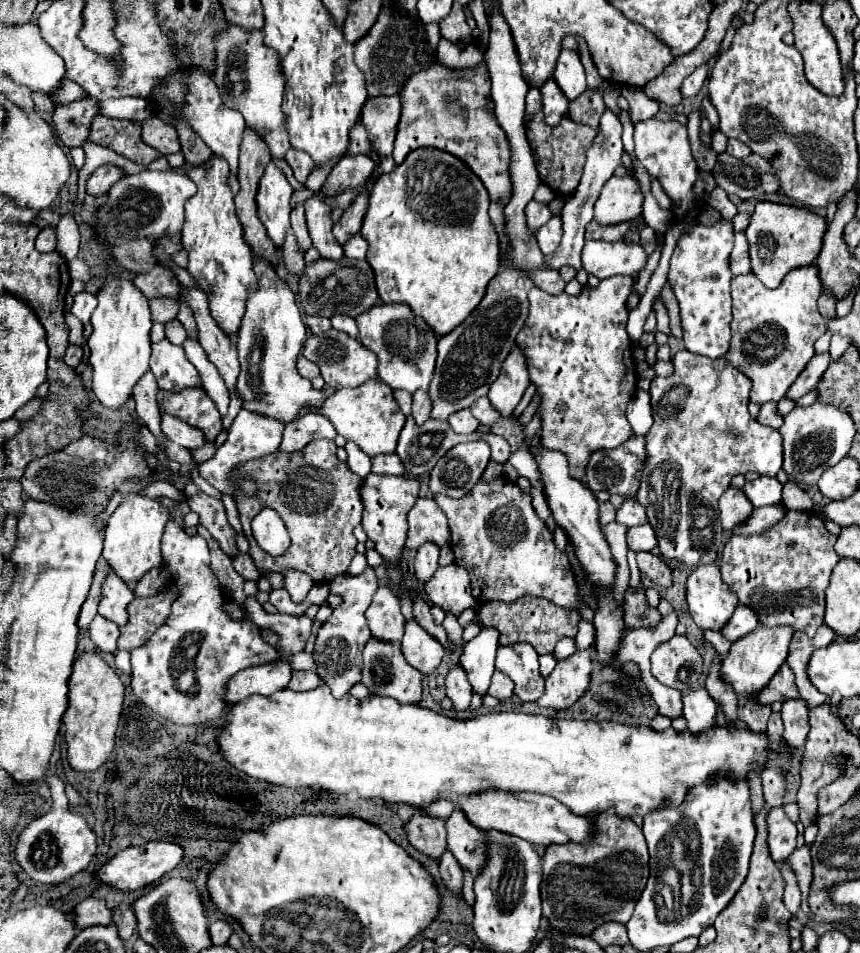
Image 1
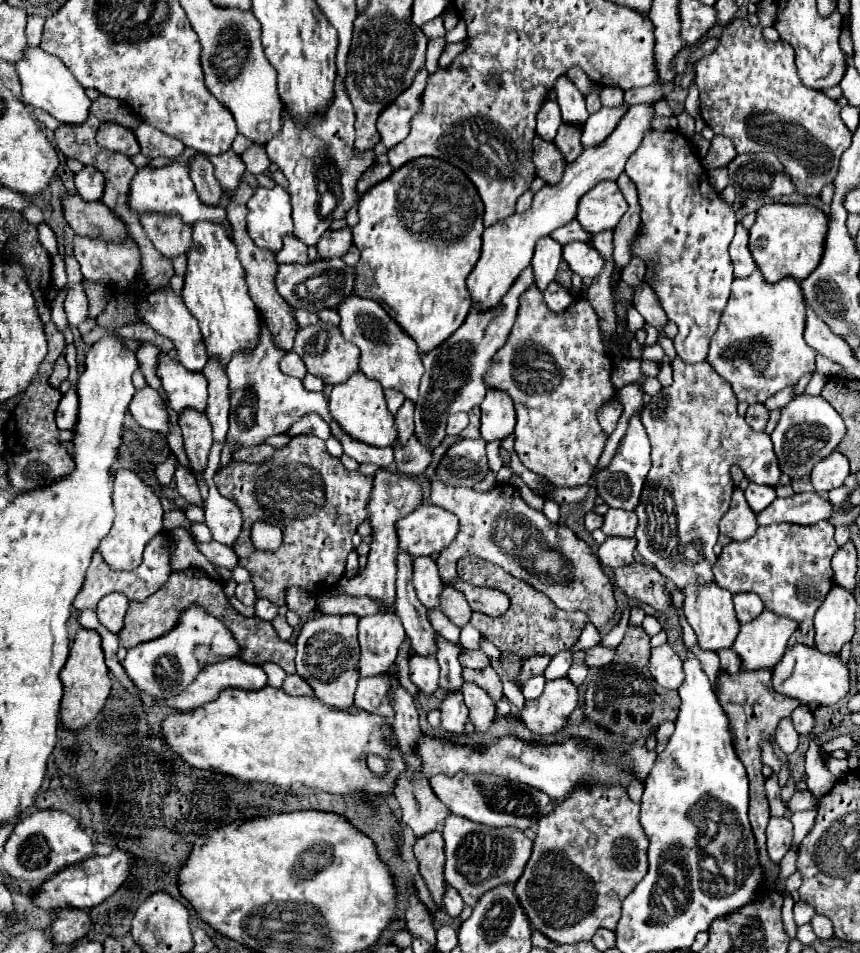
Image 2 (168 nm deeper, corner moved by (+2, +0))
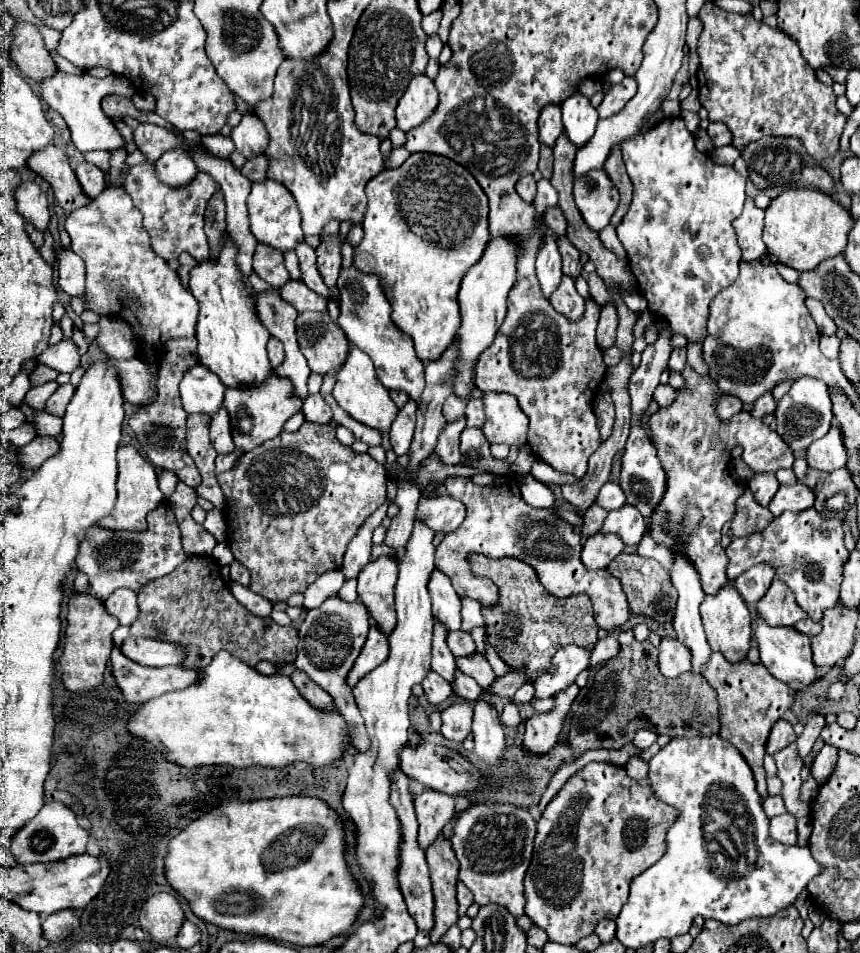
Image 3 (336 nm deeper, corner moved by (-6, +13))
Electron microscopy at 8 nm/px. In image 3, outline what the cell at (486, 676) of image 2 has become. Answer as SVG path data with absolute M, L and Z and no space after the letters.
M480 653L468 655L468 657L458 657L456 665L458 665L458 669L464 675L470 675L482 689L488 689L492 685L492 681L496 679L496 675L494 675L488 659L482 657Z

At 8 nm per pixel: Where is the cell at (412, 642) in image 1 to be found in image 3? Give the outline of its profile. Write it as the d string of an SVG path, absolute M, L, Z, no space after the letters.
M430 671L428 677L422 681L422 689L424 689L424 695L426 695L428 703L434 705L434 707L444 703L452 695L452 687L448 685L448 681L444 681L434 671Z

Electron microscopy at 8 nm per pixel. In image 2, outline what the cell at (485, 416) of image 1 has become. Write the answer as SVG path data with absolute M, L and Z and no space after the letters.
M472 408L470 410L470 424L468 428L464 428L464 432L460 432L462 438L480 438L480 408Z

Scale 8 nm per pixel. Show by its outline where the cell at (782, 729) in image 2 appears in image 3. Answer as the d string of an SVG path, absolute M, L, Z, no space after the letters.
M776 721L770 735L768 735L768 743L766 743L766 753L768 755L774 755L776 751L784 749L786 745L790 745L792 741L796 741L796 735L794 735L794 729L788 721Z

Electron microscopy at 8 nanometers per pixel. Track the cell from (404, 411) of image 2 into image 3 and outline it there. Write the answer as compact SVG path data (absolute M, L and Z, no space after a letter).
M408 401L400 413L398 419L392 423L390 429L390 443L396 455L406 455L412 443L412 435L414 435L414 425L416 425L416 403Z

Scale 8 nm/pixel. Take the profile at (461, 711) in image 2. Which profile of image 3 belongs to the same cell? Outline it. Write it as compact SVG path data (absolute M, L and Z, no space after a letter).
M454 703L446 711L442 711L440 733L450 741L462 743L472 733L472 705Z

